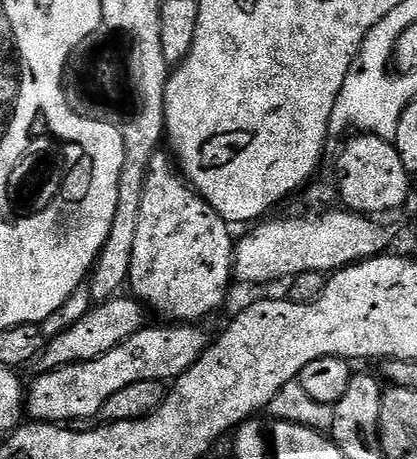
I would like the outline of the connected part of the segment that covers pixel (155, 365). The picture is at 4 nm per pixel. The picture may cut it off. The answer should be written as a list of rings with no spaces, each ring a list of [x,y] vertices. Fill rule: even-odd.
[[[200,324],[145,325],[130,340],[110,348],[106,356],[82,364],[70,364],[48,374],[36,374],[26,390],[26,414],[33,423],[68,424],[71,418],[93,418],[122,388],[138,384],[138,380],[154,380],[171,383],[181,378],[204,355],[210,345],[210,337]]]

